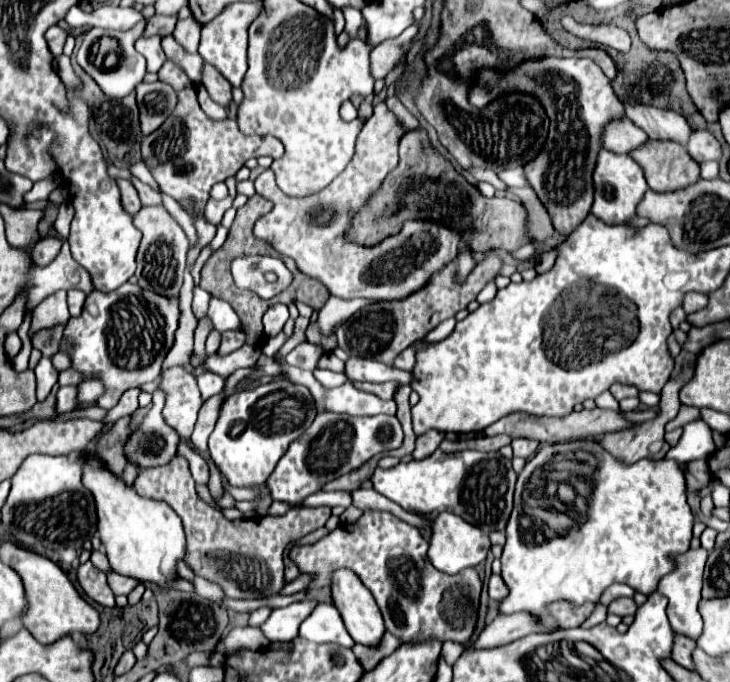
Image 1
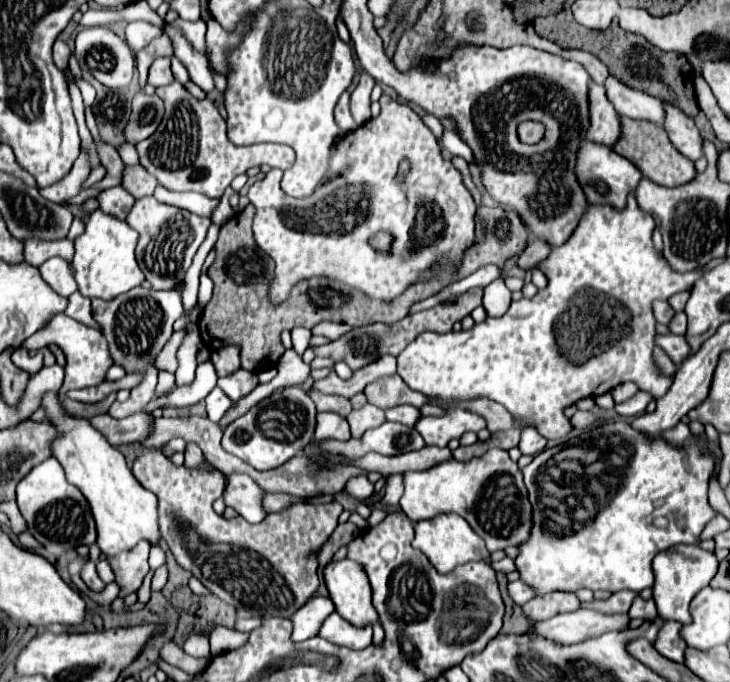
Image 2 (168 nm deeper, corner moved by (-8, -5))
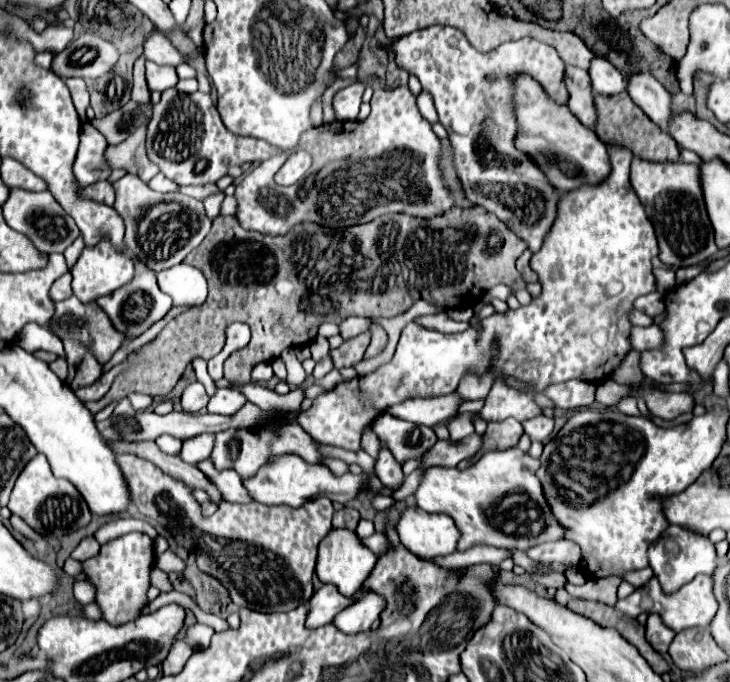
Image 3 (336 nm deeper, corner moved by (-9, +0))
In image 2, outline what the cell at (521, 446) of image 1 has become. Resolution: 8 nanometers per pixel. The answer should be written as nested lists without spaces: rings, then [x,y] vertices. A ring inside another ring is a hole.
[[[523,428],[521,430],[521,442],[519,442],[521,454],[535,456],[535,454],[545,450],[545,444],[547,444],[547,438],[541,436],[535,428]]]

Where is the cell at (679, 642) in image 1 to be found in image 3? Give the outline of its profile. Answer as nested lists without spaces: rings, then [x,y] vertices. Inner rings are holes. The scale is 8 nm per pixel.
[[[648,615],[648,621],[646,621],[646,639],[648,639],[648,643],[658,653],[666,653],[668,651],[668,645],[674,639],[674,635],[676,633],[662,623],[660,615]]]

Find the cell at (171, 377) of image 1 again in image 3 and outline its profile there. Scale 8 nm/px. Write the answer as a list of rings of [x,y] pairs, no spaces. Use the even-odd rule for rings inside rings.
[[[210,459],[200,461],[196,467],[218,485],[224,501],[230,501],[230,503],[250,503],[252,501],[246,487],[242,485],[242,479],[234,471],[216,471]]]

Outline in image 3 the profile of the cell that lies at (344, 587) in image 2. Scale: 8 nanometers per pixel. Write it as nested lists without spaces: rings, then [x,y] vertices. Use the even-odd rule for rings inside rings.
[[[332,529],[328,535],[320,541],[318,547],[318,563],[316,563],[316,575],[322,583],[332,583],[340,589],[344,595],[352,595],[368,577],[368,573],[376,565],[376,555],[362,545],[360,537],[350,529]]]

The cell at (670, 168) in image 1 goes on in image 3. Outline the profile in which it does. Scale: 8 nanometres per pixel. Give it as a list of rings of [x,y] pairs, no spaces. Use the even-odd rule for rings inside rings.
[[[594,95],[594,103],[596,103],[594,133],[604,143],[610,143],[610,141],[620,143],[626,149],[630,149],[636,157],[642,157],[648,161],[678,161],[680,159],[676,141],[672,141],[666,131],[660,131],[660,127],[656,127],[656,123],[652,123],[628,95]]]

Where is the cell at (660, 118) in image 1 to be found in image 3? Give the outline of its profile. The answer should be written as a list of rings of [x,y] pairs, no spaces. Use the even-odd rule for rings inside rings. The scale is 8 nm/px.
[[[592,57],[588,75],[592,79],[592,91],[600,95],[616,95],[626,91],[626,79],[602,57]]]

